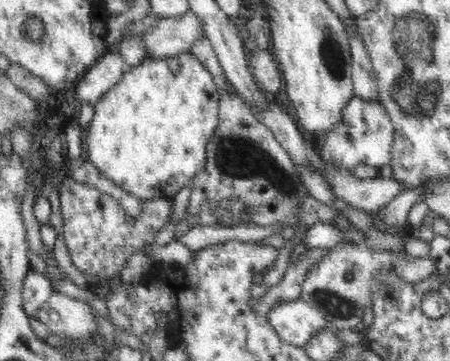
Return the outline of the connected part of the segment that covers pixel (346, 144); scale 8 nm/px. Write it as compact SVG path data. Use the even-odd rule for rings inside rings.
M354 96L342 113L341 123L335 125L331 131L319 136L316 148L322 159L329 162L331 166L345 168L353 173L358 163L369 164L372 168L377 169L387 165L392 154L394 129L393 122L382 103L364 101Z

